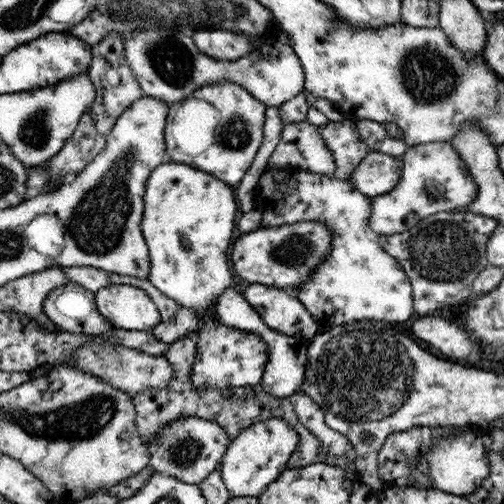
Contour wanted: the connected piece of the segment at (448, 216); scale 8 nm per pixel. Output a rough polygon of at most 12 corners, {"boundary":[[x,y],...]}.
{"boundary":[[467,210],[374,237],[414,316],[458,305],[487,265],[495,219]]}

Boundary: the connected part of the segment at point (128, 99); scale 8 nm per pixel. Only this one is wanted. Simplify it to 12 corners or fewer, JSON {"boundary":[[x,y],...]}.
{"boundary":[[120,33],[91,47],[95,130],[144,96],[125,60]]}

